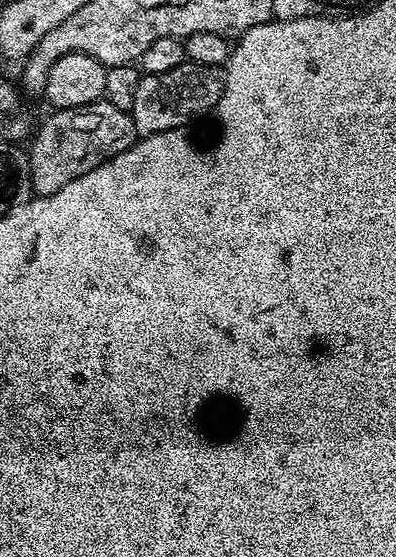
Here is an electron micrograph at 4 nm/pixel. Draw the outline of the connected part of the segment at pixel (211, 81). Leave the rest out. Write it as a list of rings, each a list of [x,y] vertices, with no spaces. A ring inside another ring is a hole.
[[[183,63],[172,71],[146,73],[136,87],[136,103],[128,111],[134,119],[139,138],[189,126],[189,121],[211,112],[222,96],[222,81],[215,70],[206,65]]]

